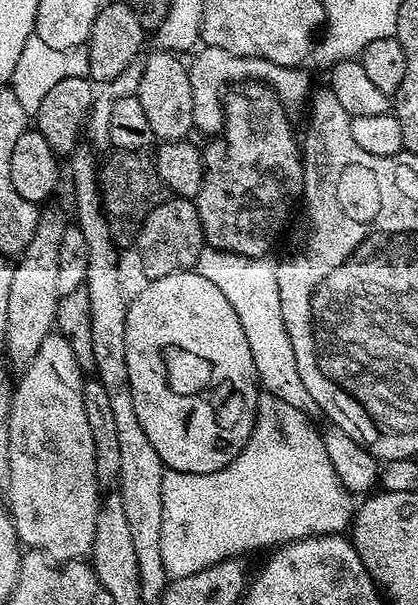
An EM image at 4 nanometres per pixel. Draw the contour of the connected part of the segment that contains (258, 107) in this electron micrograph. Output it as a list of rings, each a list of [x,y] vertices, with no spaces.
[[[247,84],[236,94],[228,93],[223,104],[223,128],[218,135],[210,139],[211,142],[203,150],[203,183],[201,192],[197,199],[199,207],[199,219],[203,225],[203,236],[208,246],[216,246],[219,250],[224,250],[227,254],[240,254],[250,258],[261,258],[272,253],[275,241],[279,238],[279,233],[283,230],[283,225],[291,218],[291,209],[300,205],[303,196],[303,155],[301,153],[301,142],[297,137],[297,130],[291,127],[291,122],[287,119],[288,107],[280,102],[279,97],[272,92],[270,86],[262,84]]]

